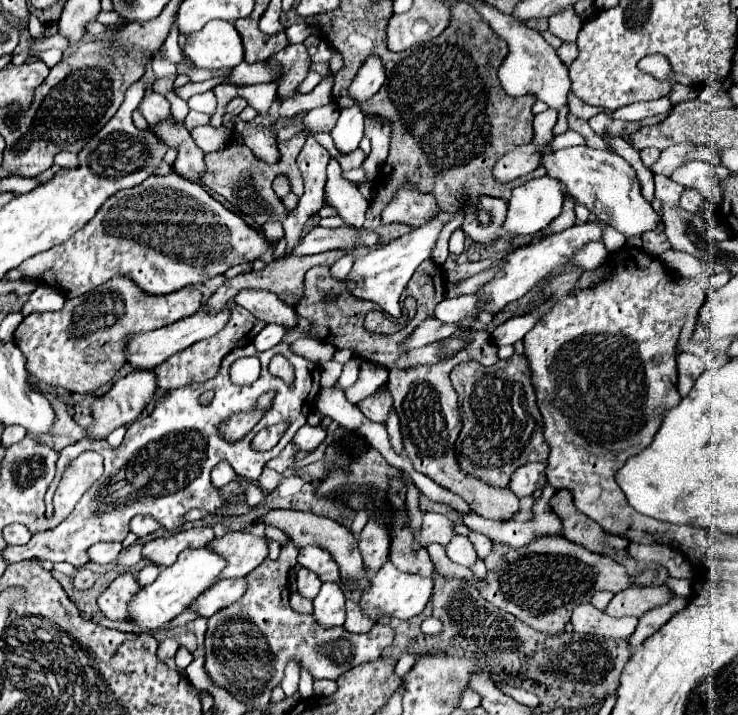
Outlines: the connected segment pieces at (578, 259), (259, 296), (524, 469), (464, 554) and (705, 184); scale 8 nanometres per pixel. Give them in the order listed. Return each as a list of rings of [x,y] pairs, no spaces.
[[[590,242],[586,248],[576,252],[570,266],[582,268],[582,270],[594,270],[600,264],[604,264],[606,260],[608,260],[608,250],[604,248],[604,244],[602,242]]]
[[[244,290],[234,298],[234,302],[266,324],[286,324],[286,328],[298,326],[294,308],[266,290]]]
[[[536,462],[536,464],[524,464],[520,468],[514,470],[512,474],[512,480],[508,484],[508,490],[518,496],[518,498],[524,498],[524,496],[532,496],[538,488],[544,488],[546,486],[546,464],[544,462]]]
[[[454,536],[448,544],[446,544],[446,556],[462,566],[472,566],[476,562],[476,550],[472,548],[472,544],[466,540],[466,536]]]
[[[690,161],[677,168],[670,178],[684,188],[702,190],[708,202],[714,206],[722,204],[720,180],[714,173],[714,167],[703,161]]]

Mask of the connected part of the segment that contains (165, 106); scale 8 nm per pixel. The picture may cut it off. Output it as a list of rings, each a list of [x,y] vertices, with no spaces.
[[[152,92],[142,98],[142,102],[138,104],[138,110],[142,112],[142,116],[146,118],[148,124],[154,124],[154,122],[164,120],[170,114],[170,104],[164,96]]]

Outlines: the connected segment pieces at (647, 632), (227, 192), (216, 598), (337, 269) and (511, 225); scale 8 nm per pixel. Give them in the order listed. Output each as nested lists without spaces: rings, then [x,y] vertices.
[[[672,596],[666,604],[662,604],[662,608],[652,608],[650,612],[646,612],[644,616],[638,618],[638,628],[634,630],[634,634],[630,636],[630,644],[634,648],[638,648],[648,636],[652,636],[660,626],[664,626],[676,612],[680,612],[684,606],[688,604],[686,598],[682,596]]]
[[[298,134],[290,140],[280,142],[280,162],[276,164],[266,164],[260,162],[258,158],[252,156],[250,148],[244,144],[238,144],[234,138],[228,142],[226,148],[206,154],[206,176],[202,176],[202,184],[210,190],[214,190],[216,194],[220,194],[222,198],[226,198],[240,214],[250,216],[256,222],[256,228],[262,228],[268,222],[278,222],[282,224],[288,216],[288,210],[284,208],[282,200],[276,196],[276,192],[272,190],[272,180],[276,174],[286,172],[286,168],[296,168],[296,156],[304,146],[306,136]]]
[[[246,578],[220,580],[212,588],[202,592],[202,596],[198,596],[198,600],[194,600],[194,604],[190,604],[190,608],[202,618],[210,618],[214,612],[218,612],[224,606],[238,600],[244,592],[246,592]]]
[[[346,252],[340,260],[336,260],[336,262],[330,266],[330,272],[332,272],[334,278],[342,280],[342,278],[346,278],[346,274],[350,272],[352,264],[354,264],[354,252]]]
[[[542,176],[536,180],[530,180],[518,188],[512,190],[512,198],[508,200],[508,212],[504,220],[504,230],[512,236],[534,236],[548,228],[548,224],[560,214],[564,202],[562,184],[550,176]]]

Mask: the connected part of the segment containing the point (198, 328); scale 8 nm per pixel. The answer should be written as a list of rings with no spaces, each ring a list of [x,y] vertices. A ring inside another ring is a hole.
[[[198,310],[196,314],[188,316],[188,318],[182,318],[174,324],[168,324],[168,326],[162,326],[154,332],[138,332],[138,334],[130,334],[128,336],[128,356],[126,356],[126,362],[134,368],[134,370],[154,370],[158,364],[162,364],[166,358],[170,358],[172,354],[178,354],[180,350],[188,348],[190,344],[198,342],[198,340],[204,340],[204,338],[210,338],[214,336],[216,332],[220,332],[226,322],[230,318],[230,310],[222,310],[222,312],[216,312],[216,314],[208,314],[204,310]]]

